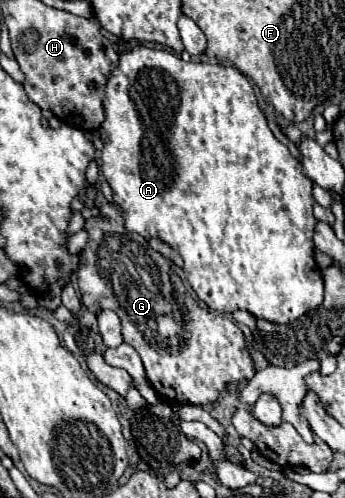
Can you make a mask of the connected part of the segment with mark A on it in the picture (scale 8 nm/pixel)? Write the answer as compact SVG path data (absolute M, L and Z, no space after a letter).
M135 47L123 51L119 55L119 63L111 69L111 75L105 85L105 121L99 129L103 151L101 151L101 169L107 183L113 189L113 203L121 211L125 219L125 229L129 233L139 233L145 239L157 237L169 243L179 255L183 257L185 277L191 283L197 297L207 303L211 309L219 313L233 313L237 309L249 311L257 319L265 319L271 323L291 323L307 313L311 307L319 307L323 301L323 279L321 271L317 271L317 263L313 259L313 187L311 179L303 175L301 163L289 153L289 149L275 139L271 129L267 127L267 119L263 111L257 107L257 99L249 81L235 69L225 65L211 65L211 63L193 63L183 61L179 55L169 53L167 49L149 49L149 47Z

